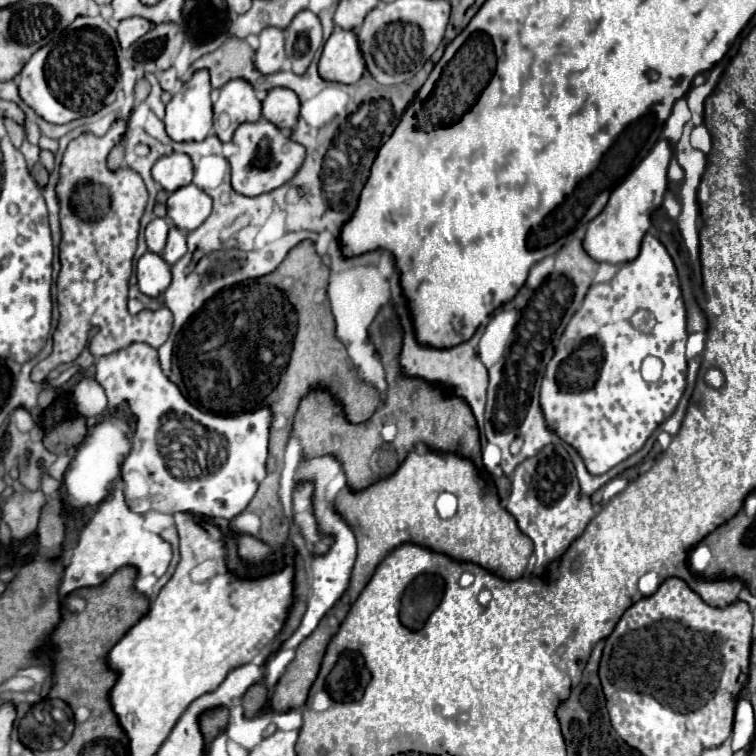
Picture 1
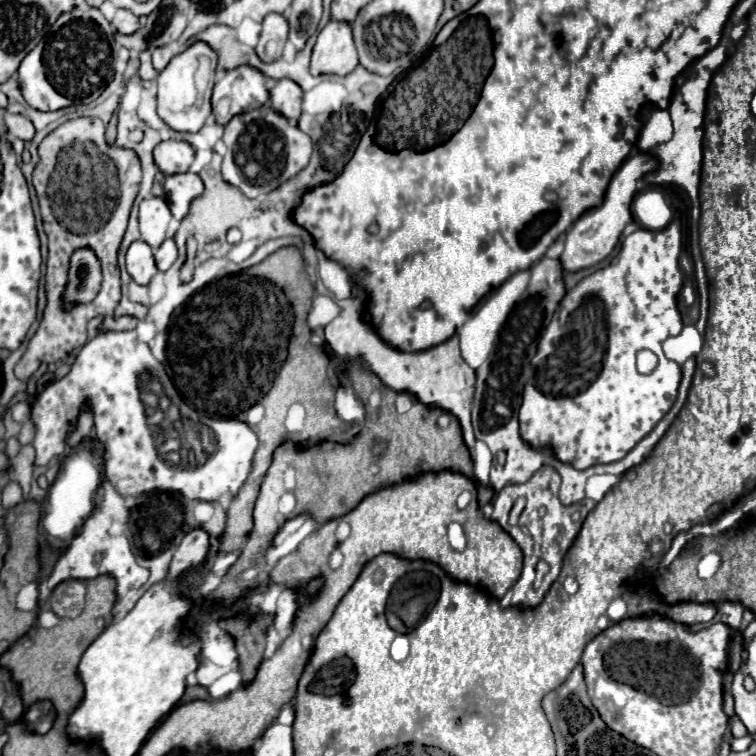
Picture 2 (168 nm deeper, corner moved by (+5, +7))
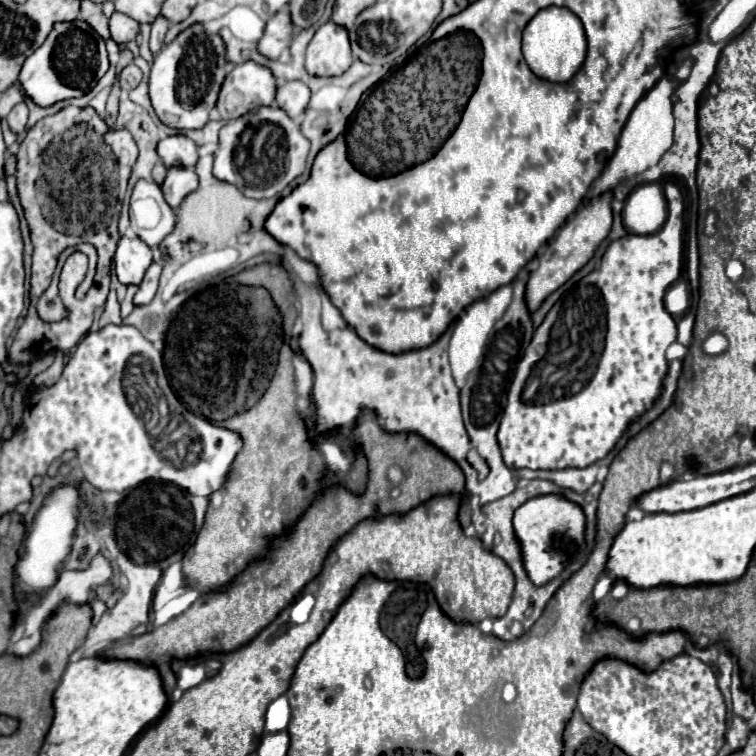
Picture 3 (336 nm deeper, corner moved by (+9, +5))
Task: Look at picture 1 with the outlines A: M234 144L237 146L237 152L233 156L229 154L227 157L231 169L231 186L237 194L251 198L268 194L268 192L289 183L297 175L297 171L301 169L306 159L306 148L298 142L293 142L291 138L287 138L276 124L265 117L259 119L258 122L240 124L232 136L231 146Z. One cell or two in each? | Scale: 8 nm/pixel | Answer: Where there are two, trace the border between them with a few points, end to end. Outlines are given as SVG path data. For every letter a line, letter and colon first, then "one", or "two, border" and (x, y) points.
A: one

